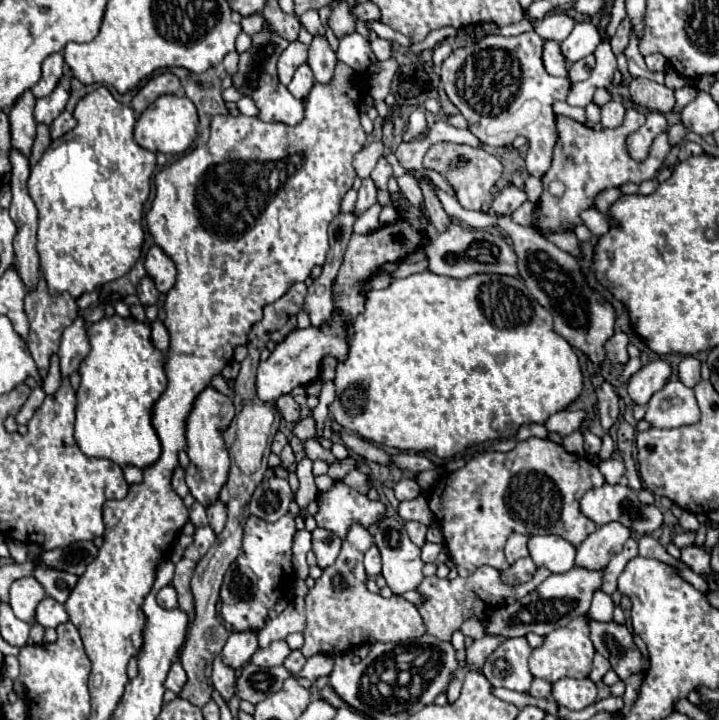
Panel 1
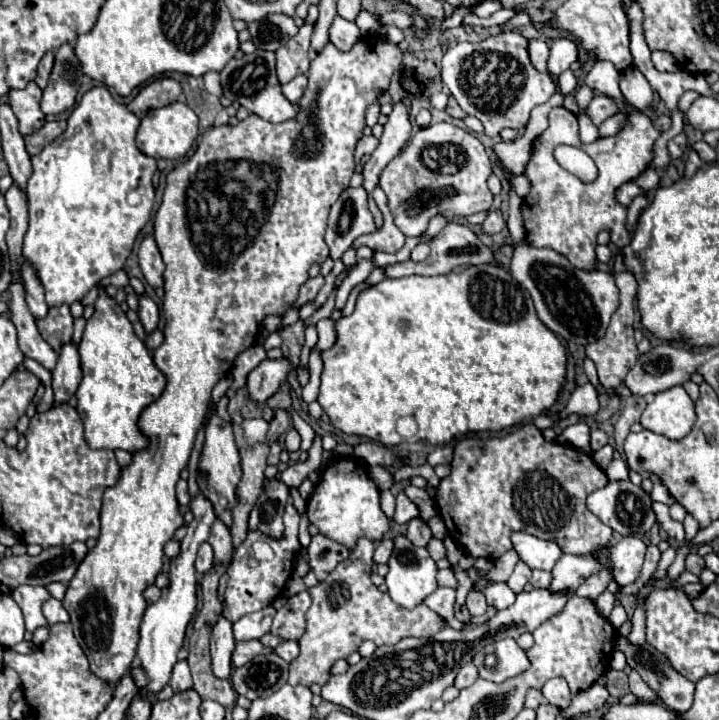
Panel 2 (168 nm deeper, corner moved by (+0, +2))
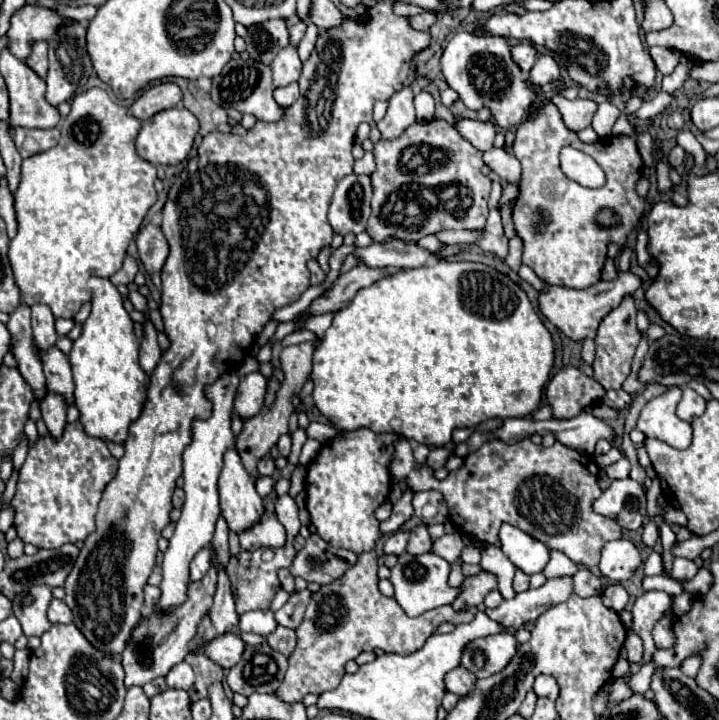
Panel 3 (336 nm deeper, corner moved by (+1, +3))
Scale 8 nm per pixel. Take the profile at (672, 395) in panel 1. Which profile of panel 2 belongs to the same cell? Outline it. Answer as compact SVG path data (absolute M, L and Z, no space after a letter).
M683 386L655 394L641 414L641 426L669 440L685 438L695 424L695 404Z

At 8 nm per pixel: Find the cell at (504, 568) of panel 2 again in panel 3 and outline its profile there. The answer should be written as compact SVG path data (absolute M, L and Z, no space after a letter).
M480 571L476 575L468 575L468 577L464 577L460 595L454 599L452 607L456 611L462 607L478 607L484 601L484 595L492 589L498 589L498 579L494 573Z

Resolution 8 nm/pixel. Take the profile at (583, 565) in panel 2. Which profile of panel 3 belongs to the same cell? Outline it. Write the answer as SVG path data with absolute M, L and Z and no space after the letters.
M554 577L546 579L546 583L538 589L528 589L518 593L510 601L502 601L496 609L486 609L490 619L504 623L504 627L512 627L510 633L524 627L524 623L536 621L548 607L566 601L574 593L574 577Z

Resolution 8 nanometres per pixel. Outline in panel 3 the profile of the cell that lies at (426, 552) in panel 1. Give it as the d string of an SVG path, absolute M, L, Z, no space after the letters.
M446 533L432 543L432 551L442 559L446 559L448 563L454 563L460 557L462 547L464 547L464 541L460 533Z

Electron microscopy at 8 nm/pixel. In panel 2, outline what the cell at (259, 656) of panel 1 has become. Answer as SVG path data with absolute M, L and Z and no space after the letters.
M249 640L249 642L237 642L235 650L233 650L233 666L243 666L247 664L251 658L259 656L259 654L267 654L271 652L271 648L265 648L259 640Z

